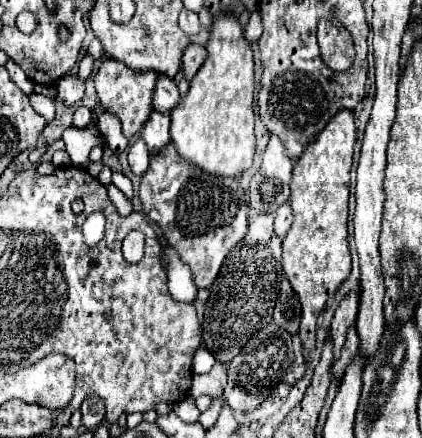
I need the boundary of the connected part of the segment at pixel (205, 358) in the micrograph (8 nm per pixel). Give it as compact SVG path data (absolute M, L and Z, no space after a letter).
M200 346L194 356L194 370L210 370L214 366L214 362L216 362L214 356L204 346Z

